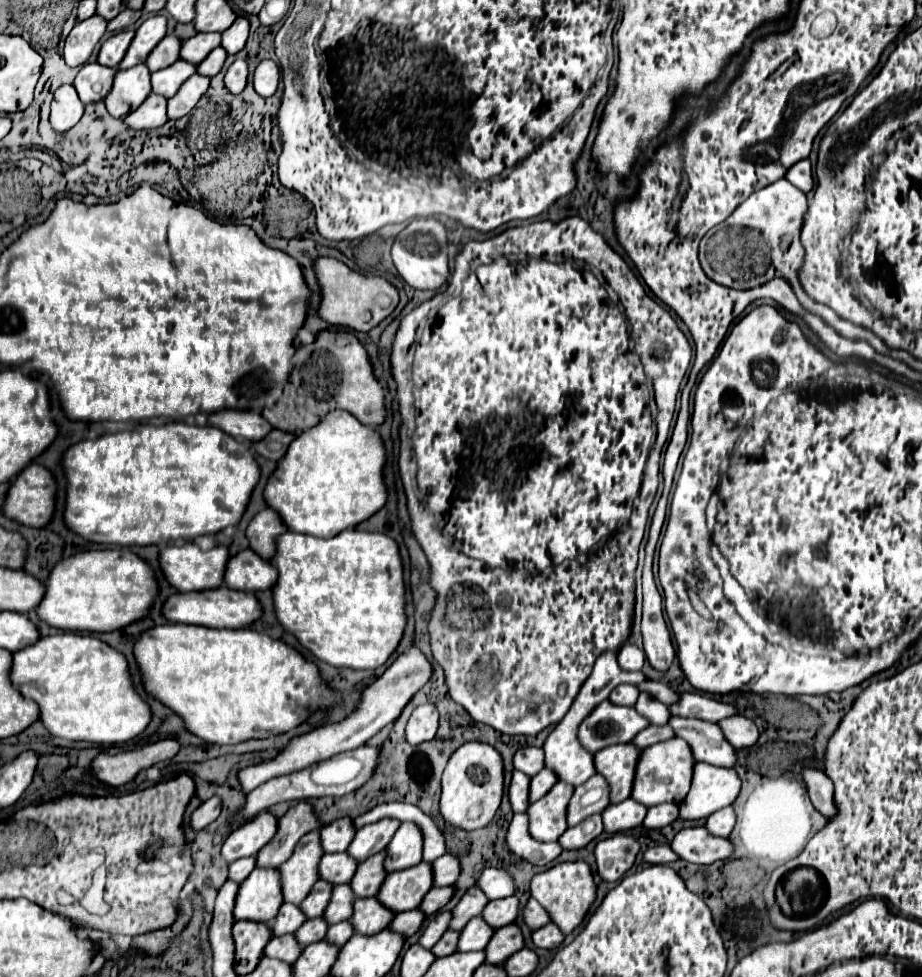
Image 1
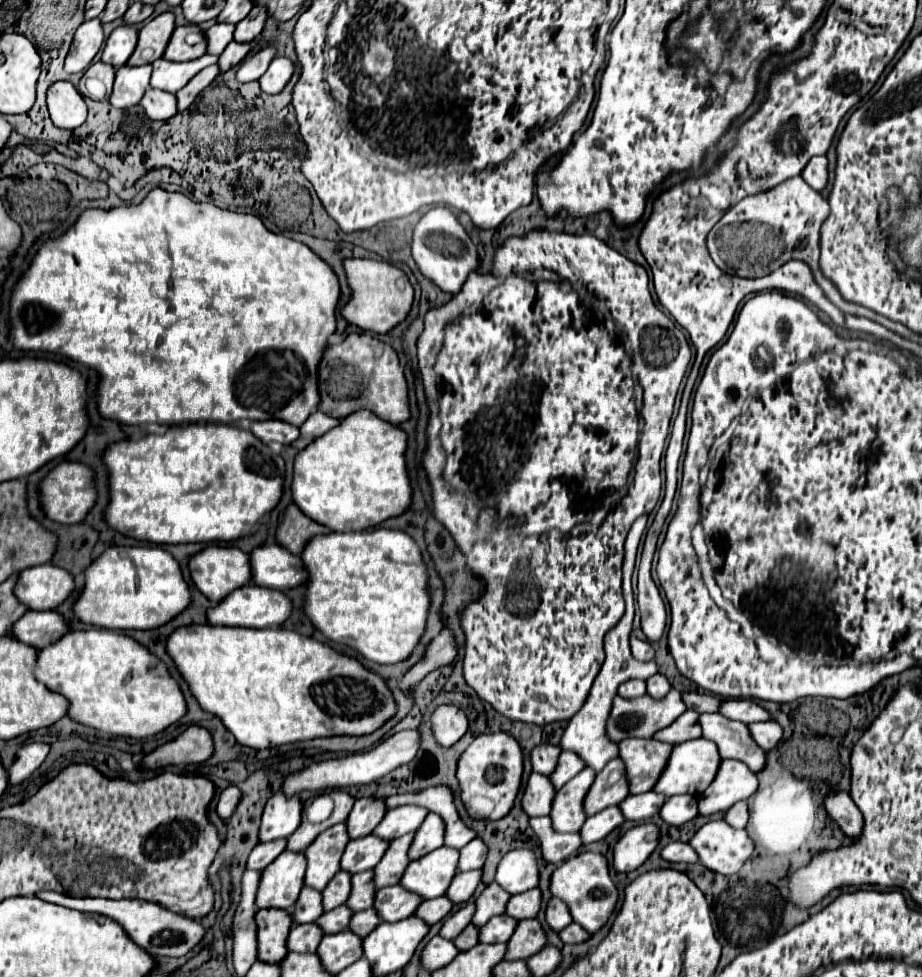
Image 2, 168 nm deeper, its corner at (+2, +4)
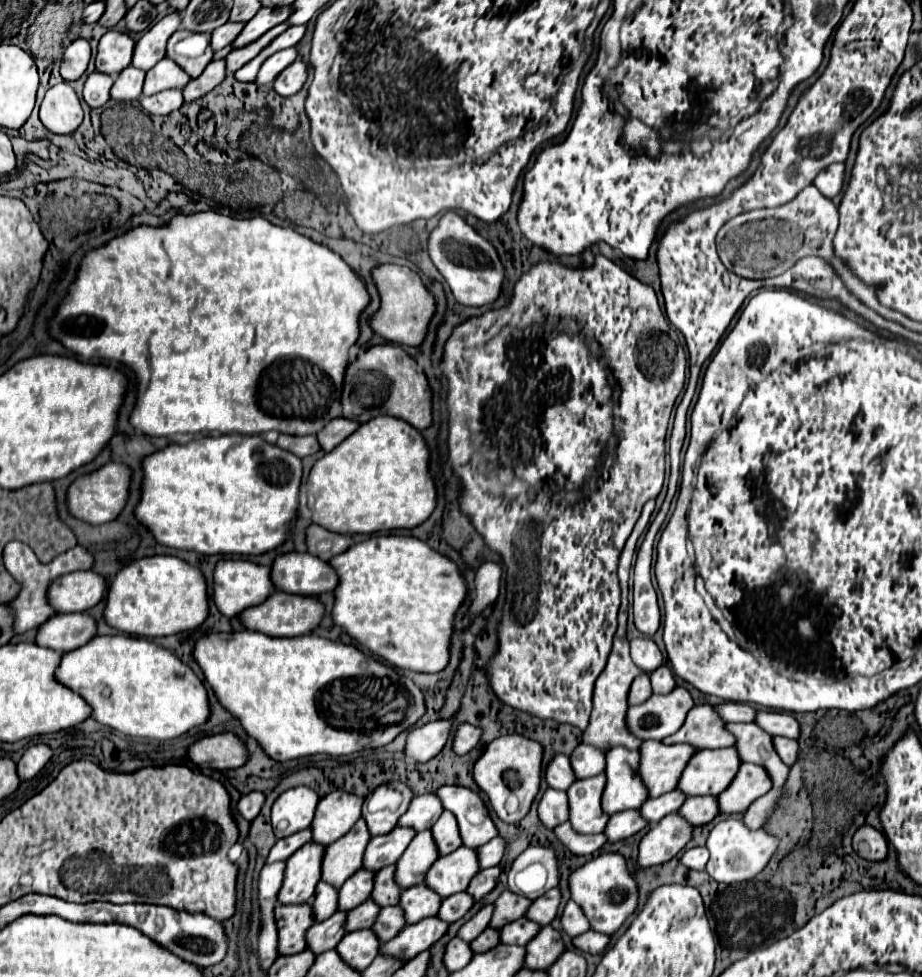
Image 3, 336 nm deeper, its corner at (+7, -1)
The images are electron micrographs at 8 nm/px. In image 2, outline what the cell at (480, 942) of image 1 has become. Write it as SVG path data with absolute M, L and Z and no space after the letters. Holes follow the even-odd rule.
M500 914L500 916L494 916L490 918L482 928L478 928L478 938L480 942L484 944L496 944L496 942L508 942L508 938L512 936L514 928L516 928L516 920L506 916L506 914Z

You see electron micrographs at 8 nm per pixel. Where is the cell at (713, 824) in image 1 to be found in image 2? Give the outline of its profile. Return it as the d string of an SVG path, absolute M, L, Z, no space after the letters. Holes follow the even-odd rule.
M738 802L734 804L730 810L724 812L724 820L728 824L732 824L734 828L744 828L746 822L748 822L748 808L746 808L746 802Z

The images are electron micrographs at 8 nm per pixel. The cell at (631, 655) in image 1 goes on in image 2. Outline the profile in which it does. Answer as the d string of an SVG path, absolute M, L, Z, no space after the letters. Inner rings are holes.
M630 638L630 650L632 650L634 658L638 658L638 660L652 660L654 658L654 648L650 646L650 642Z

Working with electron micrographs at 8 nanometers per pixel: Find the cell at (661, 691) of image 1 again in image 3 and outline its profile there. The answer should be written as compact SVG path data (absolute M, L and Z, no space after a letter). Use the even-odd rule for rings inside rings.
M723 703L715 707L717 713L729 721L729 723L739 723L739 721L753 721L757 715L757 709L747 705L747 703Z

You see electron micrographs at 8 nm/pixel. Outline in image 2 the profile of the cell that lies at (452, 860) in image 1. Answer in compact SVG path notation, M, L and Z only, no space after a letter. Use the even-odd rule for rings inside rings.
M474 838L460 850L460 860L458 860L458 872L468 872L482 868L486 858L486 846L480 838Z

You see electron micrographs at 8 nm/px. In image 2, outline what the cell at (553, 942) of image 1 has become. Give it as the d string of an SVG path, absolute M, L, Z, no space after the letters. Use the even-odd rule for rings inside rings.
M572 922L570 926L566 926L566 930L560 930L558 936L560 936L560 940L566 942L566 944L576 944L576 942L584 942L590 934L588 934L582 926L578 926L578 924Z

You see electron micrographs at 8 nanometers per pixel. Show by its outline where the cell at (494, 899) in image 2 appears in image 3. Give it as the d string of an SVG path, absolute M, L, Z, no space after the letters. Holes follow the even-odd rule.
M503 891L501 897L495 901L495 913L491 919L491 927L503 927L511 921L525 917L525 911L531 907L531 899L517 895L513 891Z

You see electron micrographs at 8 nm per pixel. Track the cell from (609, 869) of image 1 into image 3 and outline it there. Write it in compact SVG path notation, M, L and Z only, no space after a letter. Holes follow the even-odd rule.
M679 813L663 817L651 831L643 837L639 845L639 863L641 867L663 865L671 861L681 849L693 839L693 825L685 821Z

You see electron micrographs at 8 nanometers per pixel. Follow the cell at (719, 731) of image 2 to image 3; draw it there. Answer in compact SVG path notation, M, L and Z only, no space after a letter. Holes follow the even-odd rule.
M729 723L727 729L737 737L737 749L741 761L757 763L767 769L773 779L773 787L783 787L789 777L789 765L781 761L773 747L773 735L755 727L755 723Z

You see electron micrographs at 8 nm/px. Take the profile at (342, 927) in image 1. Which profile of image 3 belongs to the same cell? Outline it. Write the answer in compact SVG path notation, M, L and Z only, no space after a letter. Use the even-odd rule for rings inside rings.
M385 907L381 909L381 915L377 917L375 925L373 925L373 931L377 933L377 937L385 943L389 939L393 939L393 935L397 935L397 931L401 927L405 927L405 915L401 911L401 907Z

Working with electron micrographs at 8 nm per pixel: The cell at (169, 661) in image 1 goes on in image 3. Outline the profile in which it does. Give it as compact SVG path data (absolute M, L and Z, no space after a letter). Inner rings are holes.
M255 631L211 633L197 641L195 659L221 705L241 721L245 731L257 739L275 761L289 761L317 753L339 757L369 747L385 747L401 731L415 727L427 711L425 693L413 683L413 679L399 675L393 667L365 655L353 645L317 635L269 637Z

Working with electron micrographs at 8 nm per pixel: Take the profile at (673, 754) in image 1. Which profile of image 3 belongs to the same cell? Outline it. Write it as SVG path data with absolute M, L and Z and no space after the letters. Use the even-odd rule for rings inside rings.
M735 747L703 749L683 771L679 787L687 795L719 795L737 775L741 759Z

